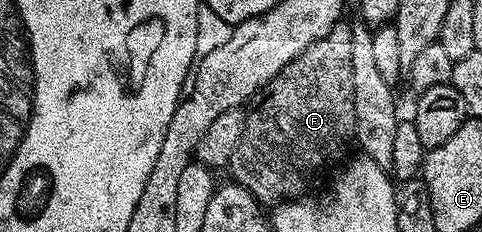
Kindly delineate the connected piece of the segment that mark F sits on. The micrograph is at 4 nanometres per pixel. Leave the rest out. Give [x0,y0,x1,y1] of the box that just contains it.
[229,22,355,206]

